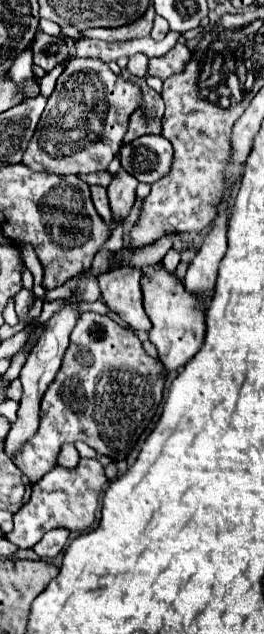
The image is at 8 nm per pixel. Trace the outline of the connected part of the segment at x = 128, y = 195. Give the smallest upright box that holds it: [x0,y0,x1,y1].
[107,169,139,229]

